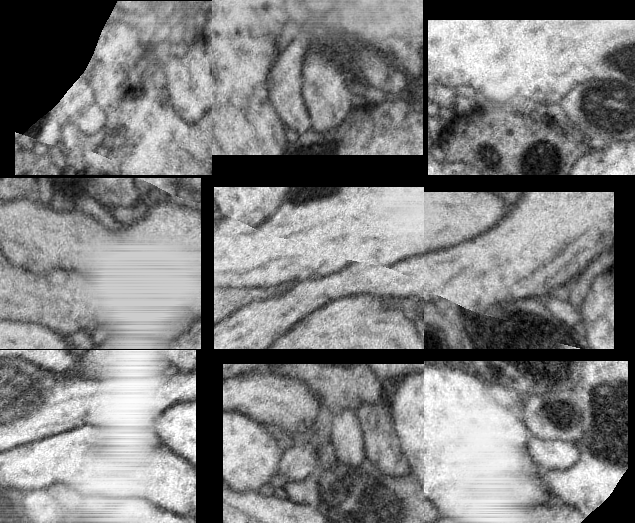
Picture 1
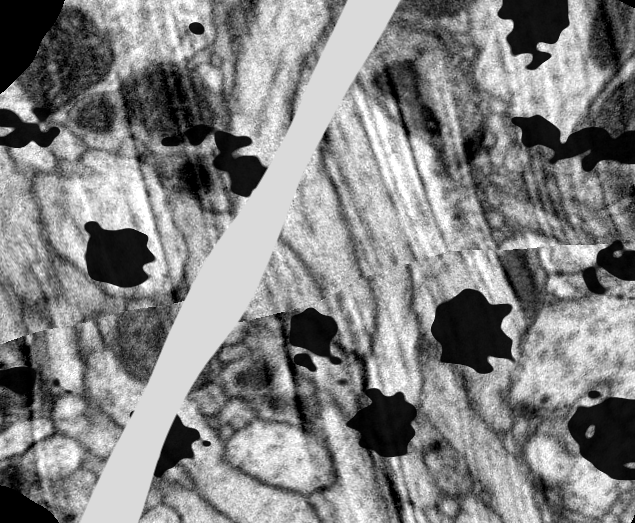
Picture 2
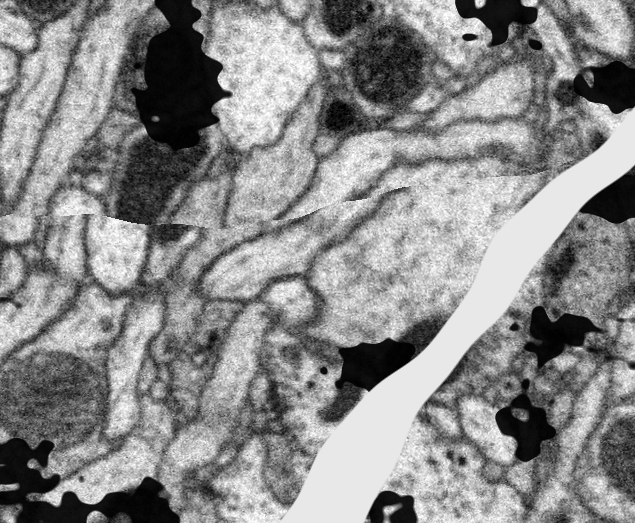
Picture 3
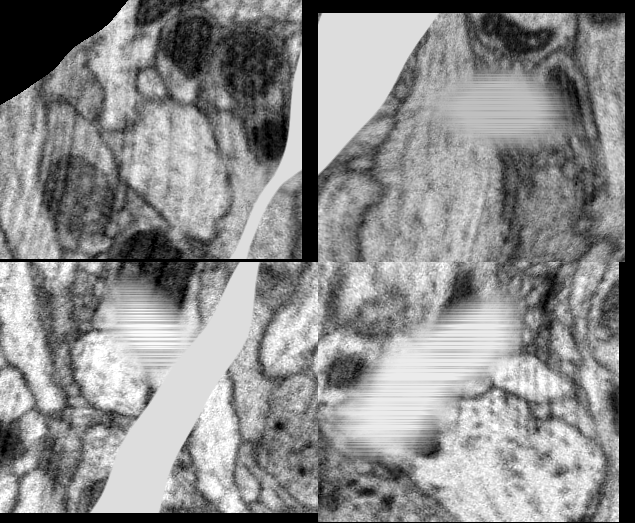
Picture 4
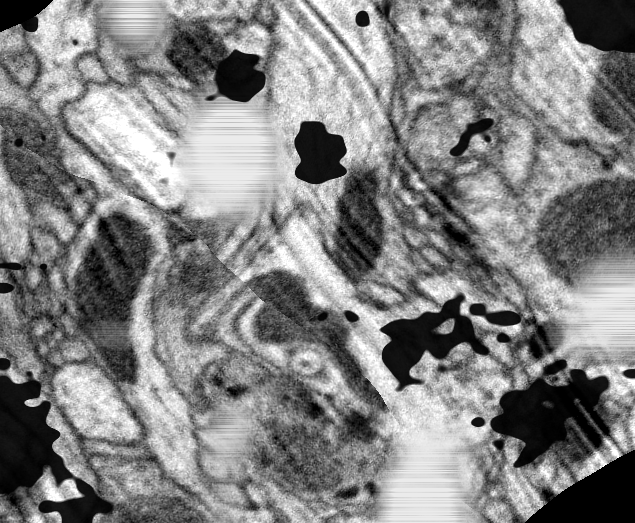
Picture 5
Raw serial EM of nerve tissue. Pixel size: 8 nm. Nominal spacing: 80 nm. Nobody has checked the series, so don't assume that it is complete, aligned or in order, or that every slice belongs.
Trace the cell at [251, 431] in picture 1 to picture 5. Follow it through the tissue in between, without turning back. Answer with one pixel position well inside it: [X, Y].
[85, 393]

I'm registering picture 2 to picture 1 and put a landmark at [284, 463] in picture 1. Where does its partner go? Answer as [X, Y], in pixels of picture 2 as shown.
[244, 412]

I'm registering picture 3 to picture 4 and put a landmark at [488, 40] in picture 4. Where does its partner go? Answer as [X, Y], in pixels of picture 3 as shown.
[565, 112]

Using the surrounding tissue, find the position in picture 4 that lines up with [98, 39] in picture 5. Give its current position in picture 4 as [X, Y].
[158, 57]

